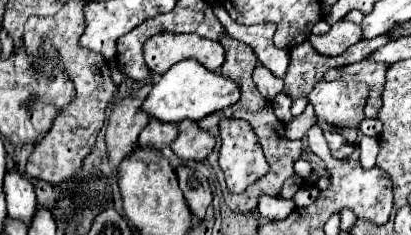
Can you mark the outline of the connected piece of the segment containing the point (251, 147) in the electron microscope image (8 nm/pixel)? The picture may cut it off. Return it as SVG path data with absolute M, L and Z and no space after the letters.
M223 118L219 122L219 134L221 134L221 150L219 150L219 166L225 174L225 182L227 188L233 194L243 194L247 186L251 186L253 182L257 182L259 178L263 178L269 172L269 166L265 162L263 150L257 142L257 136L253 134L251 126L245 120L237 120L237 118Z

